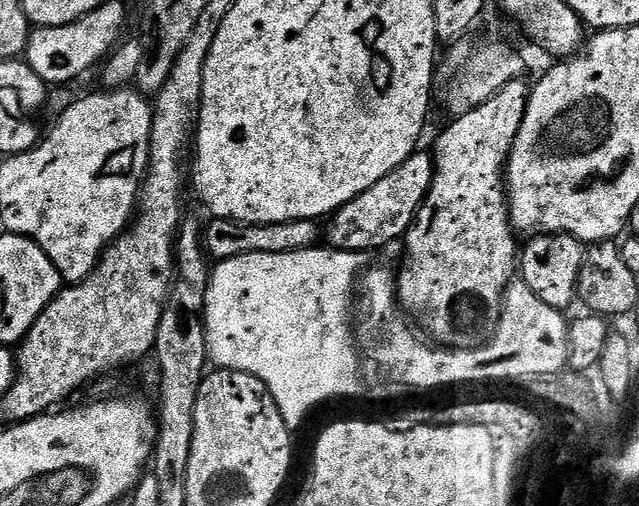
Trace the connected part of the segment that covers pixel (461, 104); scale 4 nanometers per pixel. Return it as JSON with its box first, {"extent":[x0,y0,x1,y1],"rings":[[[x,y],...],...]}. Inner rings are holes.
{"extent":[435,35,523,116],"rings":[[[466,35],[458,38],[448,46],[448,53],[440,62],[435,73],[438,94],[445,98],[445,105],[452,116],[461,116],[469,113],[475,106],[482,105],[487,98],[500,90],[507,82],[520,80],[523,76],[523,59],[509,46],[493,39],[483,39]]]}

